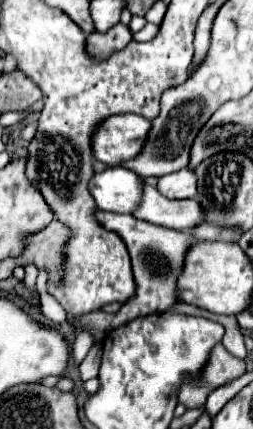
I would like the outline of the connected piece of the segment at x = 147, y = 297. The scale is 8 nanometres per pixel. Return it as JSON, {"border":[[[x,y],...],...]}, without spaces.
{"border":[[[97,212],[97,214],[99,214],[97,220],[105,228],[109,228],[113,232],[119,232],[119,236],[123,238],[123,242],[129,248],[131,264],[133,264],[133,276],[135,276],[135,294],[115,314],[91,312],[91,314],[85,314],[81,318],[81,324],[83,324],[81,330],[93,332],[95,342],[101,340],[103,334],[107,334],[109,330],[113,330],[121,324],[127,324],[129,320],[133,320],[137,316],[163,312],[163,310],[169,310],[171,306],[175,306],[179,302],[177,280],[183,272],[185,256],[187,256],[189,248],[197,242],[189,232],[169,230],[169,228],[163,228],[163,226],[157,226],[157,224],[135,220],[135,216],[129,216],[129,214],[111,214],[111,212]]]}

